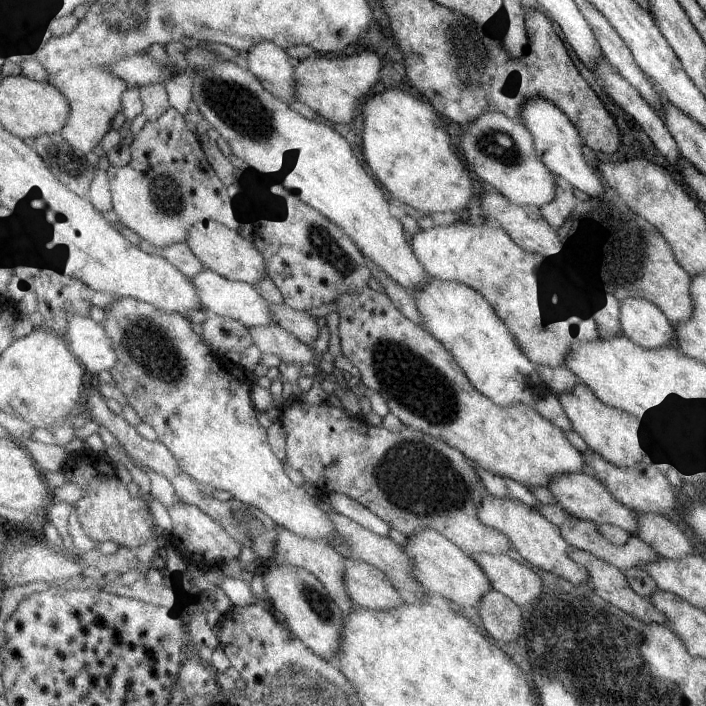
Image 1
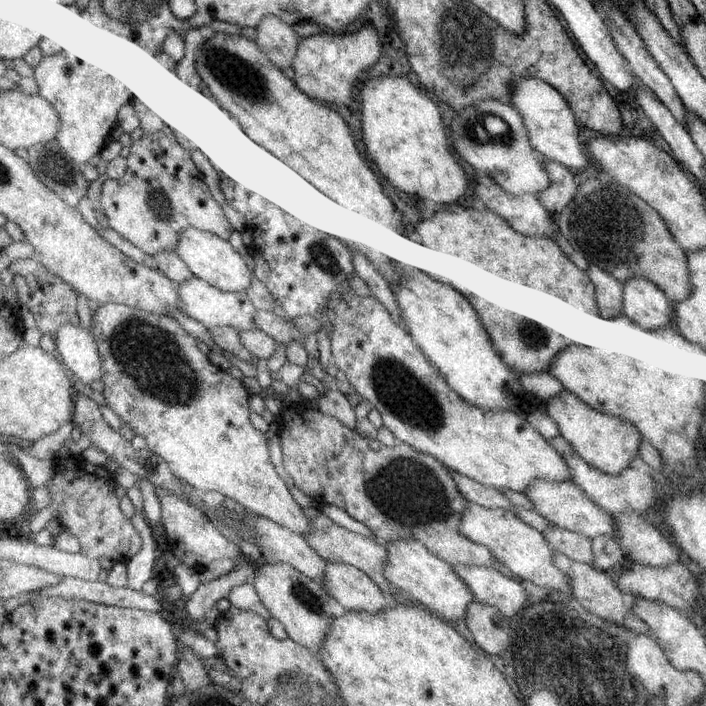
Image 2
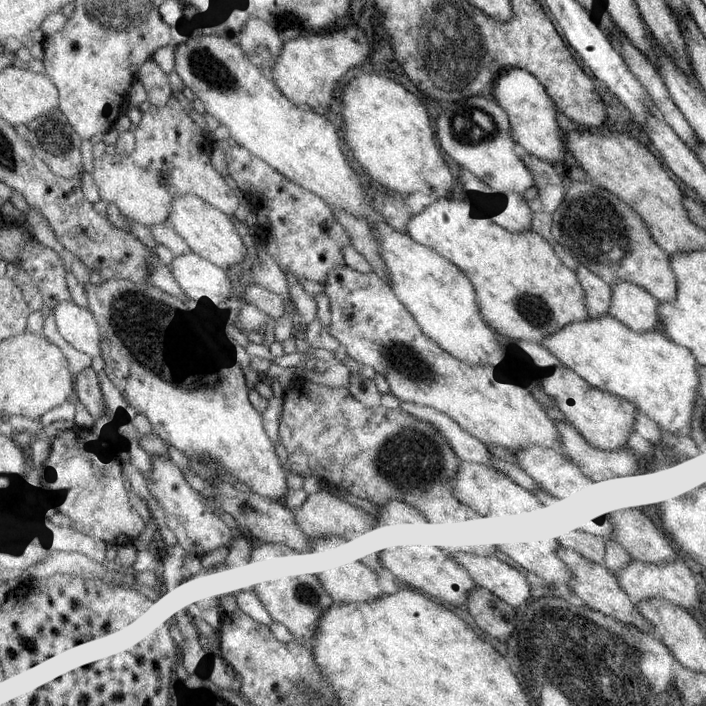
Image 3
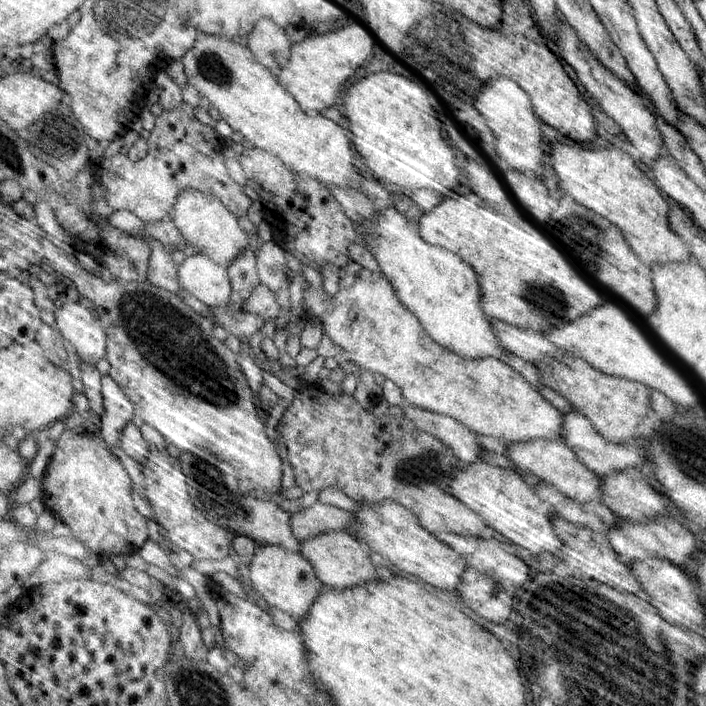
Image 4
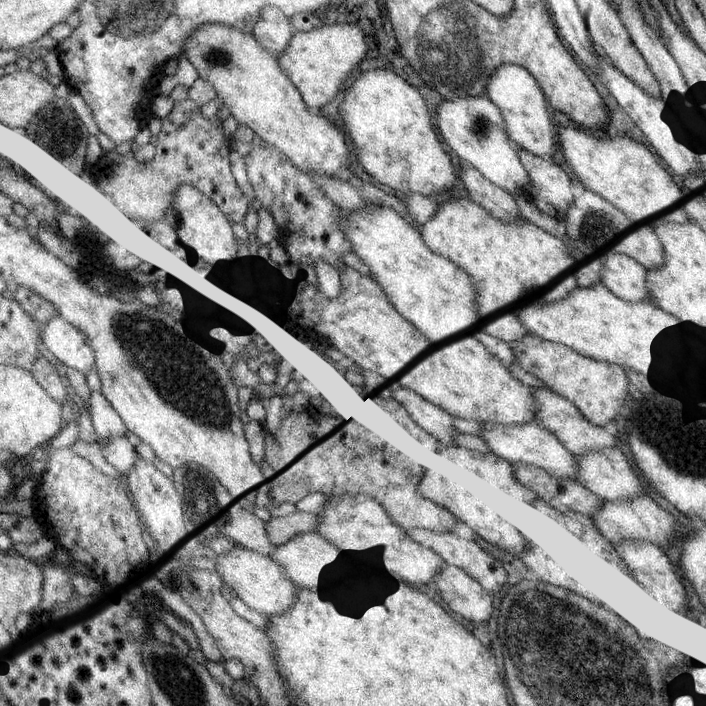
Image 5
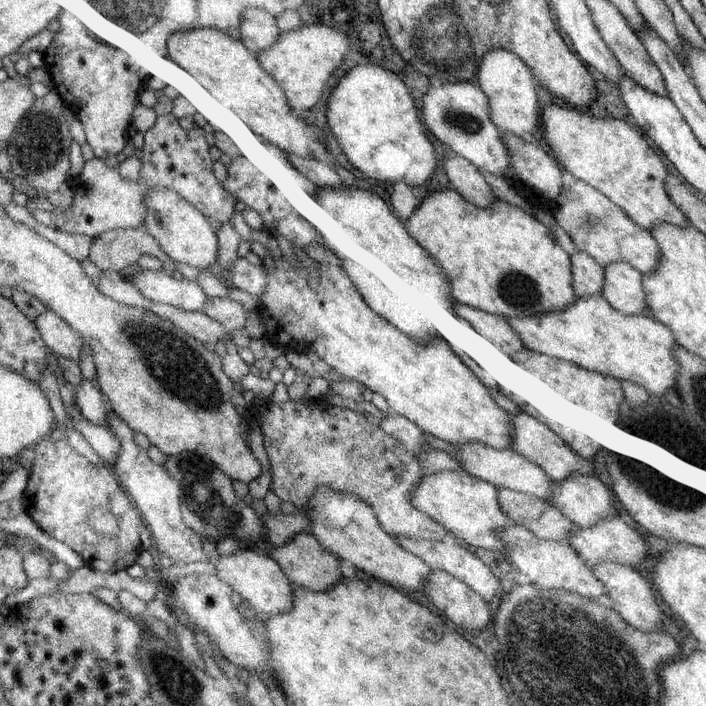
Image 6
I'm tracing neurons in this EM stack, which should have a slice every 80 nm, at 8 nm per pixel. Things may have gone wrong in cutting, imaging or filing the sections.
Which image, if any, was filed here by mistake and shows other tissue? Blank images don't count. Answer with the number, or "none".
none

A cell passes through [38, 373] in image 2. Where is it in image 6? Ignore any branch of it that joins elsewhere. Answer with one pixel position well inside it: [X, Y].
[0, 410]

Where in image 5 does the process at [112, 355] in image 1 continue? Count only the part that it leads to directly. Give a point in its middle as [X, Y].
[71, 346]

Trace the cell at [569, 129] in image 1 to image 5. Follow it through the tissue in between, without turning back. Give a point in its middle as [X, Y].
[523, 105]

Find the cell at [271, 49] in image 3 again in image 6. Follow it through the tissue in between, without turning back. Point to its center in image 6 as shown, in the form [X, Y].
[258, 30]

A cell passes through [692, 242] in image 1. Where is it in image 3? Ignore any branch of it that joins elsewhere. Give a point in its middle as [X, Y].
[616, 162]

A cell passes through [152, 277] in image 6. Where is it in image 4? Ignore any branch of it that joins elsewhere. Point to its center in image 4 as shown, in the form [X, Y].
[206, 280]

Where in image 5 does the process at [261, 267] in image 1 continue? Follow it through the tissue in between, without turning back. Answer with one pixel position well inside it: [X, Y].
[204, 230]

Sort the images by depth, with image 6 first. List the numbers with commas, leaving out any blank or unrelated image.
6, 5, 4, 3, 2, 1

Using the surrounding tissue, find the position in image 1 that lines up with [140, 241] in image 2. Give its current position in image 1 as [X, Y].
[146, 229]

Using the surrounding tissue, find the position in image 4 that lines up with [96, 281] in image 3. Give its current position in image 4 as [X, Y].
[105, 284]

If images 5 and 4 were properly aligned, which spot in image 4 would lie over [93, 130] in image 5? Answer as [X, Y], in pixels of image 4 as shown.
[89, 129]

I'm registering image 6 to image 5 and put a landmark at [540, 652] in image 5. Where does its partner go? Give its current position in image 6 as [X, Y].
[543, 656]

